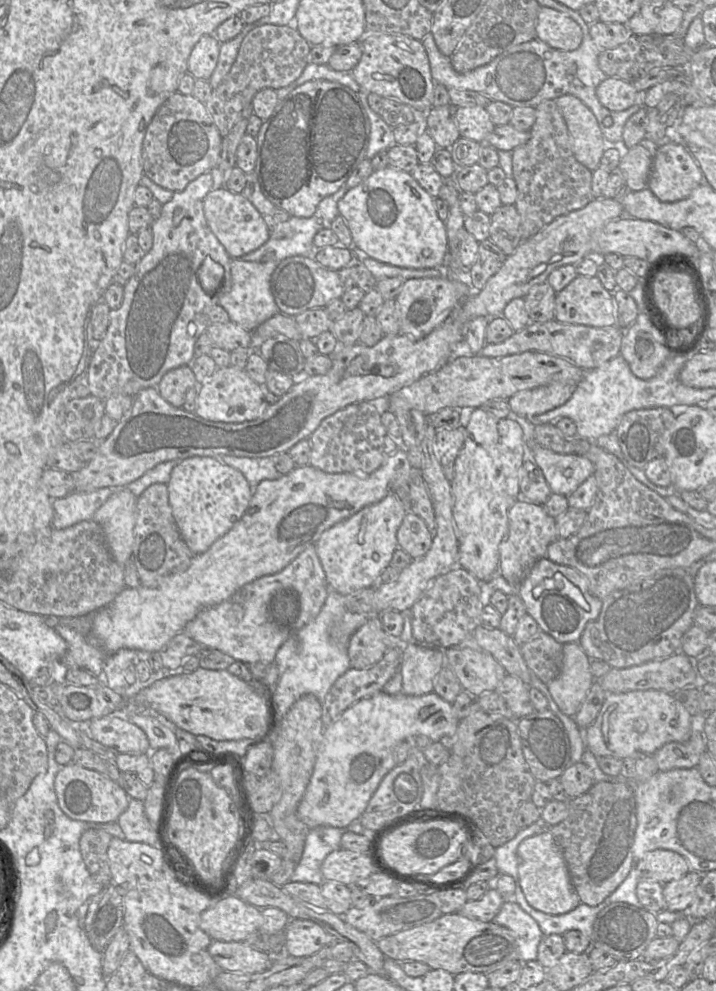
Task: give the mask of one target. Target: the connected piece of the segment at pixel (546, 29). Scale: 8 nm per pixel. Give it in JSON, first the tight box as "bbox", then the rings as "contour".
{"bbox":[537,6,582,51],"contour":[[[542,6],[537,19],[537,38],[561,51],[574,51],[582,43],[579,24],[567,14]]]}

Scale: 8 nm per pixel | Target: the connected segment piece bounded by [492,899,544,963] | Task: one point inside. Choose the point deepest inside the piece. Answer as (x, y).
(526, 932)

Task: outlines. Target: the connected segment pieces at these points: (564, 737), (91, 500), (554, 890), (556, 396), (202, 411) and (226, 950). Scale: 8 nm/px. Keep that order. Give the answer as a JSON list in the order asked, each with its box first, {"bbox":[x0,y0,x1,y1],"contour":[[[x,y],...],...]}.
[{"bbox":[517,709,571,782],"contour":[[[549,709],[534,711],[517,720],[521,738],[522,752],[530,771],[537,781],[548,782],[559,779],[570,766],[571,744],[568,733],[561,720]]]},{"bbox":[52,487,115,529],"contour":[[[104,487],[91,492],[72,492],[53,500],[52,527],[64,529],[81,521],[92,520],[95,512],[114,493],[115,489]]]},{"bbox":[517,832,580,915],"contour":[[[548,832],[524,839],[517,848],[519,881],[527,902],[536,910],[559,915],[575,909],[580,899],[572,885],[562,851]]]},{"bbox":[508,382,576,417],"contour":[[[553,382],[533,389],[522,390],[508,399],[511,413],[520,417],[543,414],[565,404],[576,385]]]},{"bbox":[195,366,270,423],"contour":[[[234,366],[217,368],[214,374],[201,384],[195,414],[209,421],[241,423],[255,420],[261,417],[270,405],[264,396],[265,385],[256,383],[245,369]]]},{"bbox":[208,940,274,973],"contour":[[[213,940],[208,951],[223,971],[236,973],[258,973],[268,969],[274,957],[256,950],[244,942]]]}]

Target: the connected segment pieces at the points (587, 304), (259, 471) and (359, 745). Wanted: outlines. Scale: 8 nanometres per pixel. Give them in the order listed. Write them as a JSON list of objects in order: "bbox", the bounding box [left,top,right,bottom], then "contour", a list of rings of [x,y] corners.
[{"bbox":[554,275,616,328],"contour":[[[578,275],[556,294],[554,319],[563,324],[579,324],[595,328],[616,326],[614,293],[606,290],[597,276]]]},{"bbox":[208,455,282,489],"contour":[[[229,455],[208,456],[208,457],[217,458],[222,463],[239,470],[244,475],[244,477],[246,478],[252,489],[254,489],[262,480],[273,480],[278,479],[282,476],[282,474],[280,474],[276,470],[272,461],[272,457],[248,458],[248,457],[229,456]]]},{"bbox":[298,691,459,829],"contour":[[[379,691],[357,701],[333,724],[325,728],[311,779],[298,806],[299,818],[310,829],[318,826],[347,827],[360,818],[384,776],[397,765],[396,749],[400,742],[415,735],[426,735],[433,742],[448,743],[448,740],[454,737],[458,724],[459,720],[453,714],[452,703],[445,701],[435,692],[410,696],[403,693],[390,695]]]}]

